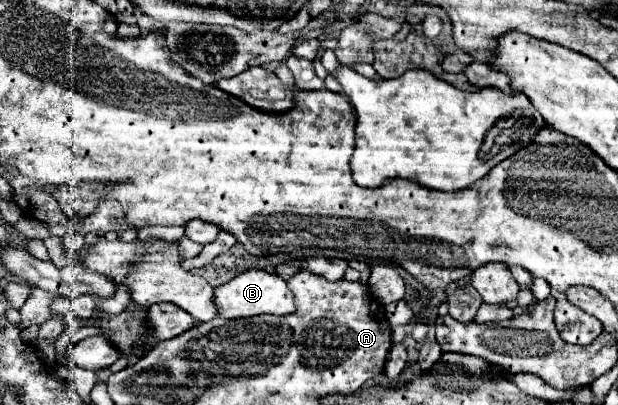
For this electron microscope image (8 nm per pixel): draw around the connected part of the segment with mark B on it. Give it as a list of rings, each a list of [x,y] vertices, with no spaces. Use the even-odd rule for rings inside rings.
[[[249,268],[241,272],[231,282],[215,288],[215,302],[221,318],[249,318],[257,314],[293,314],[293,294],[287,286],[287,280],[279,274],[271,274],[263,268]]]

